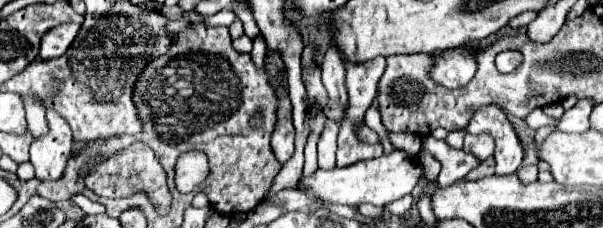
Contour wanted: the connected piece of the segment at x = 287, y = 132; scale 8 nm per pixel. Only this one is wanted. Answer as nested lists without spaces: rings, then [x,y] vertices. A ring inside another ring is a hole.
[[[287,94],[281,96],[281,102],[279,102],[279,110],[277,110],[277,116],[279,116],[279,122],[277,122],[277,128],[273,132],[273,140],[271,140],[271,146],[273,146],[273,152],[277,156],[277,160],[281,164],[285,164],[291,156],[293,156],[293,136],[295,136],[295,128],[291,124],[291,102],[287,98]]]

